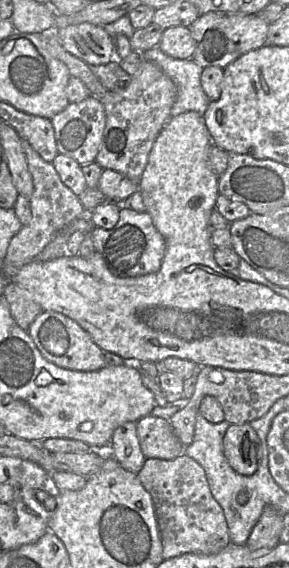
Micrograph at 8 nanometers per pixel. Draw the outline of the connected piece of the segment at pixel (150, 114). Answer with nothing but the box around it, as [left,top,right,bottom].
[95,59,176,182]

